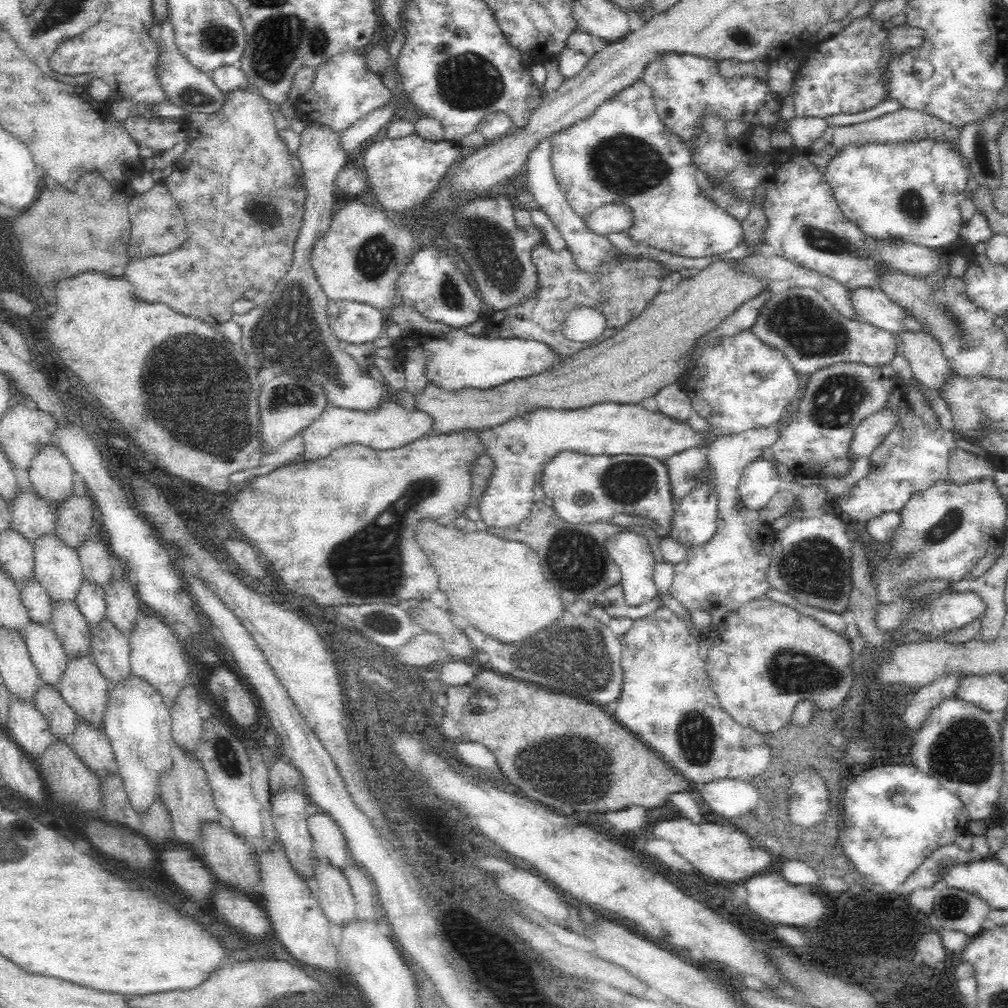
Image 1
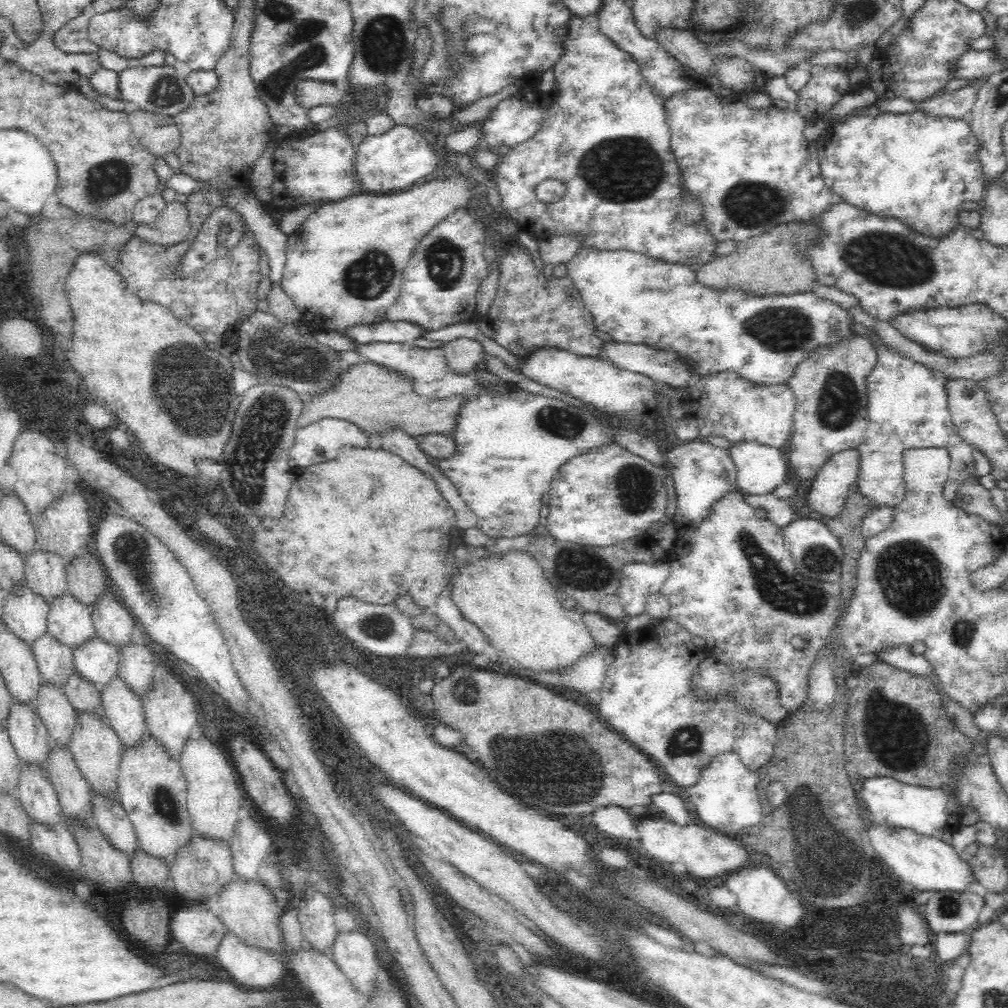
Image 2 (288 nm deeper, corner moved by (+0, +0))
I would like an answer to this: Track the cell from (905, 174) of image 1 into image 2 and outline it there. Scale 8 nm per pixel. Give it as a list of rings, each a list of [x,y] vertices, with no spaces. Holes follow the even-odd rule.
[[[878,114],[878,116],[844,116],[832,122],[824,134],[814,142],[820,176],[824,188],[842,198],[858,210],[880,218],[894,218],[916,230],[924,238],[944,240],[960,226],[960,214],[966,202],[980,202],[984,198],[984,178],[978,162],[978,144],[970,134],[966,120],[950,120],[912,114]]]

